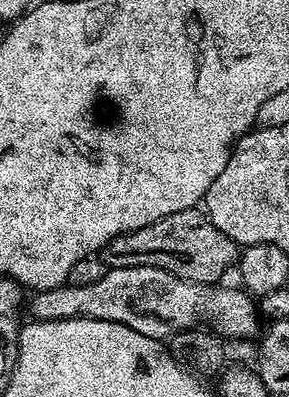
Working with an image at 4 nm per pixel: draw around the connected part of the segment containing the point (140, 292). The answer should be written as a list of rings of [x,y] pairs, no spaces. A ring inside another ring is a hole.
[[[118,267],[104,271],[97,281],[88,281],[85,285],[72,284],[33,292],[30,297],[31,316],[38,321],[89,317],[122,323],[130,327],[130,331],[138,331],[138,335],[146,335],[155,341],[164,341],[184,329],[197,327],[211,329],[224,339],[233,337],[236,341],[248,341],[262,329],[262,314],[257,302],[253,294],[243,288],[227,289],[224,283],[194,283],[158,267]]]

